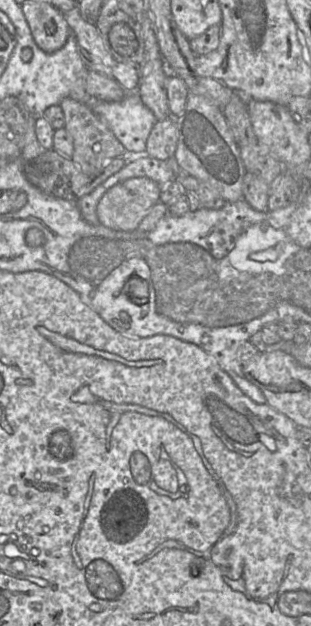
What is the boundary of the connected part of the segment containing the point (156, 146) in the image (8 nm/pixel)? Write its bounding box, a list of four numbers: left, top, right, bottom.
[146,116,177,160]

